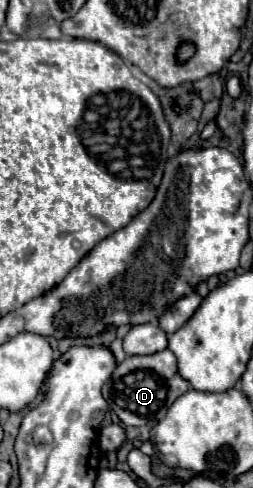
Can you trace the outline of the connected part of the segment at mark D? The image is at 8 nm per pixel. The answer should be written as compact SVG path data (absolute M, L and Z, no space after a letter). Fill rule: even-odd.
M164 349L152 355L128 355L102 387L102 395L124 425L154 425L164 419L168 407L188 389L190 383L180 377L176 357L170 349Z

